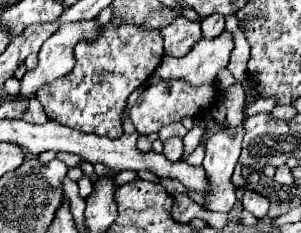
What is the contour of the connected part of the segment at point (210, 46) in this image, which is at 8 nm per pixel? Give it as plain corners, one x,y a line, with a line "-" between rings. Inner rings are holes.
222,32
218,38
202,38
186,56
172,58
164,56
156,68
158,76
182,78
192,86
214,82
216,74
228,66
234,40
230,32

